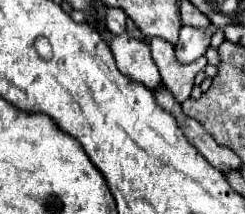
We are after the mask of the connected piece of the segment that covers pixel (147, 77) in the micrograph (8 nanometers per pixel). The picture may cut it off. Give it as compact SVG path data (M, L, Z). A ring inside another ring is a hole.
M130 35L110 37L106 41L112 49L118 69L126 77L144 83L148 89L156 89L162 85L160 75L158 75L158 67L152 59L152 53L150 53L150 47L146 41L138 41Z

